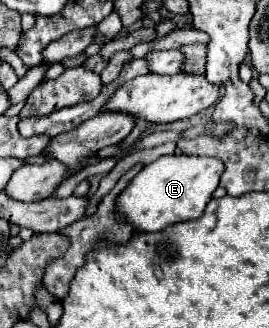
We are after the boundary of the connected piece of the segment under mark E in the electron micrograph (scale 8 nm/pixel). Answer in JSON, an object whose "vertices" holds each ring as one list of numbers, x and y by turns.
{"vertices":[[166,155,148,163,118,195,116,213,132,225,134,233,154,233,172,223,198,219,220,183,224,167,214,157]]}

